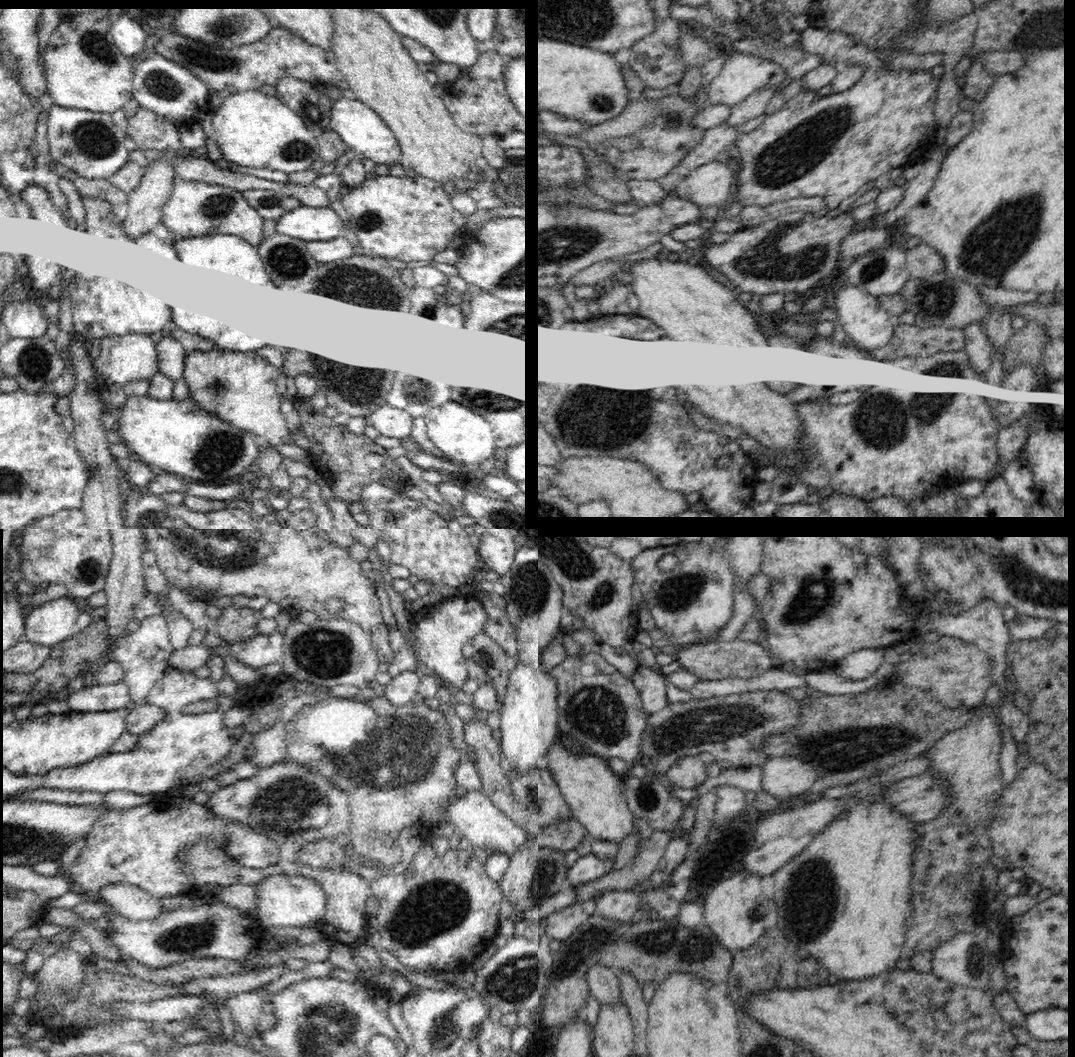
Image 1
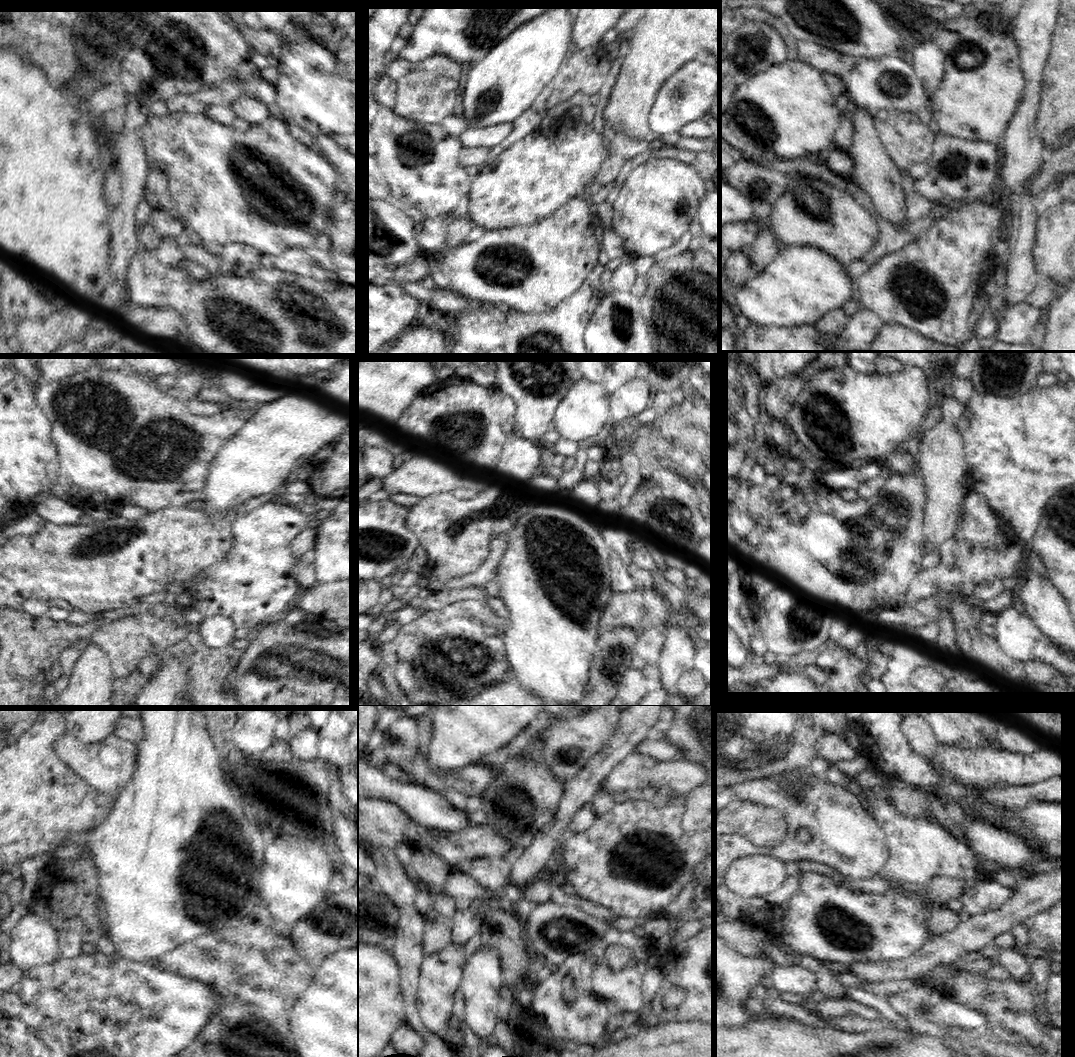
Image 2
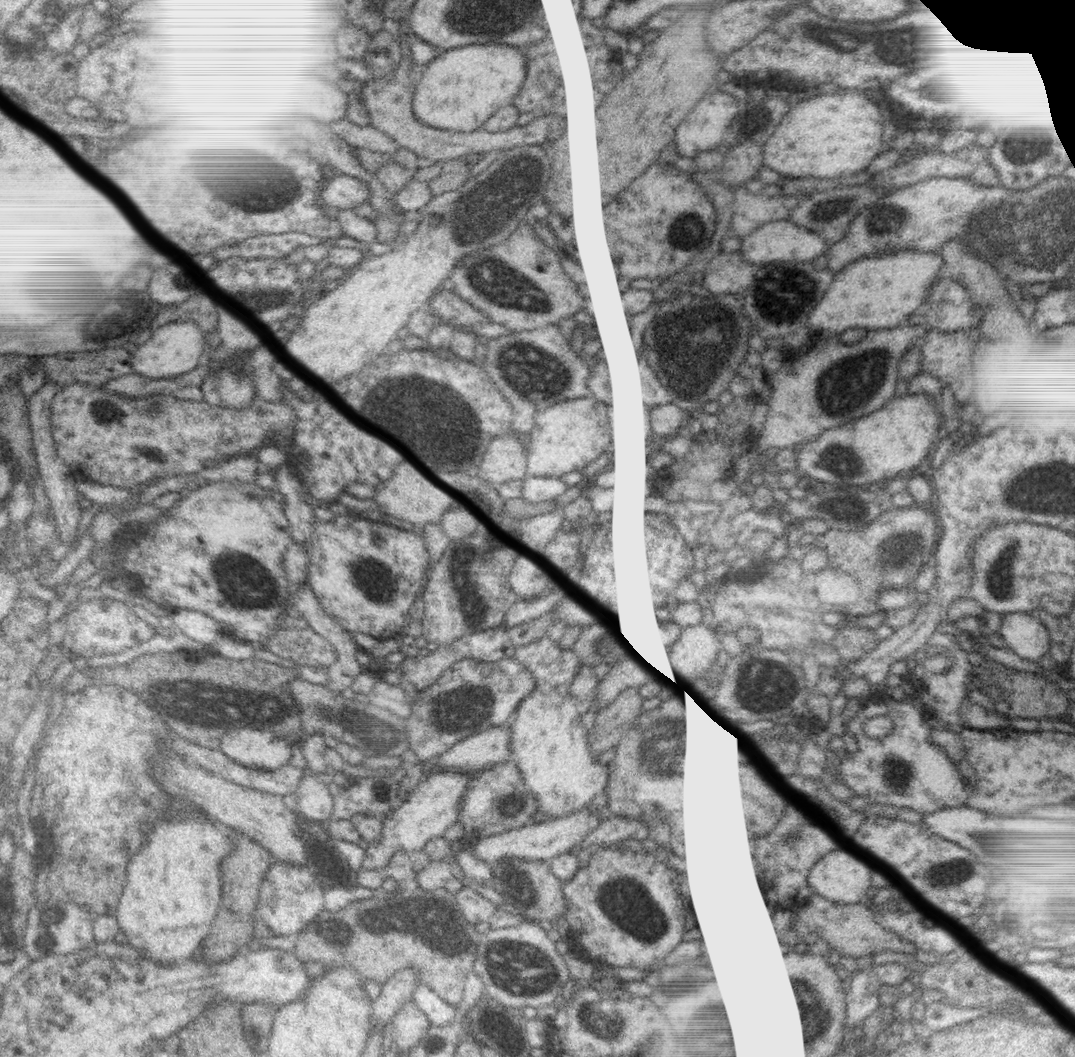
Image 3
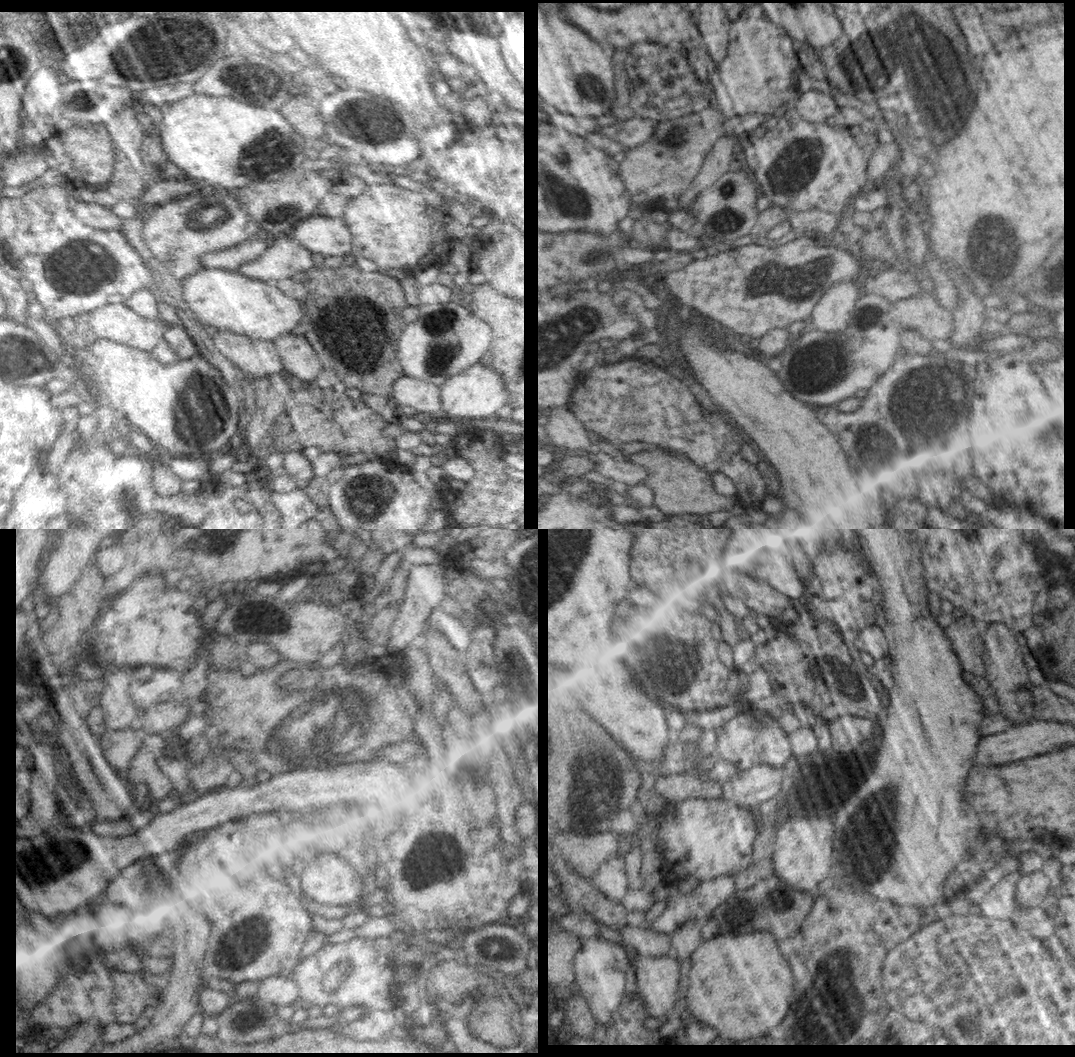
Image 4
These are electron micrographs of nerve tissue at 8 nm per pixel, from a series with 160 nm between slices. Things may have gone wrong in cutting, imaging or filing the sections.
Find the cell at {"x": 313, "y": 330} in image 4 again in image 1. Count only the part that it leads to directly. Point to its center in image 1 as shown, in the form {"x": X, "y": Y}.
{"x": 361, "y": 301}

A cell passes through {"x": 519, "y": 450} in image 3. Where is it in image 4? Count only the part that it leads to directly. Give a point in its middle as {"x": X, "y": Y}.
{"x": 565, "y": 430}

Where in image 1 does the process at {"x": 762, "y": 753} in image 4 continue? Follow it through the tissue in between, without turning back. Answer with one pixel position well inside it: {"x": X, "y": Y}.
{"x": 687, "y": 772}

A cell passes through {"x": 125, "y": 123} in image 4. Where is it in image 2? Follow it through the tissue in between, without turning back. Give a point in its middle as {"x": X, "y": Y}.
{"x": 876, "y": 174}

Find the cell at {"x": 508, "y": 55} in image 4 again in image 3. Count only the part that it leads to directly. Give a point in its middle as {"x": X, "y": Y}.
{"x": 462, "y": 90}

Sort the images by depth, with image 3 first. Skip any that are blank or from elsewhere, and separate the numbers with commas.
3, 1, 2, 4

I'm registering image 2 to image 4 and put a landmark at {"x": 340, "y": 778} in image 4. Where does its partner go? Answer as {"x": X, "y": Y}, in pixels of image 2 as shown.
{"x": 738, "y": 778}

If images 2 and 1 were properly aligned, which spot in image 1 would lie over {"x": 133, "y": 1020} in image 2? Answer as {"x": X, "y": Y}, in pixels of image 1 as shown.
{"x": 865, "y": 1030}

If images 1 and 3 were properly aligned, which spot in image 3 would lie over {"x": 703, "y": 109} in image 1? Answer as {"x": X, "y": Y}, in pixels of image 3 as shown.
{"x": 347, "y": 116}

